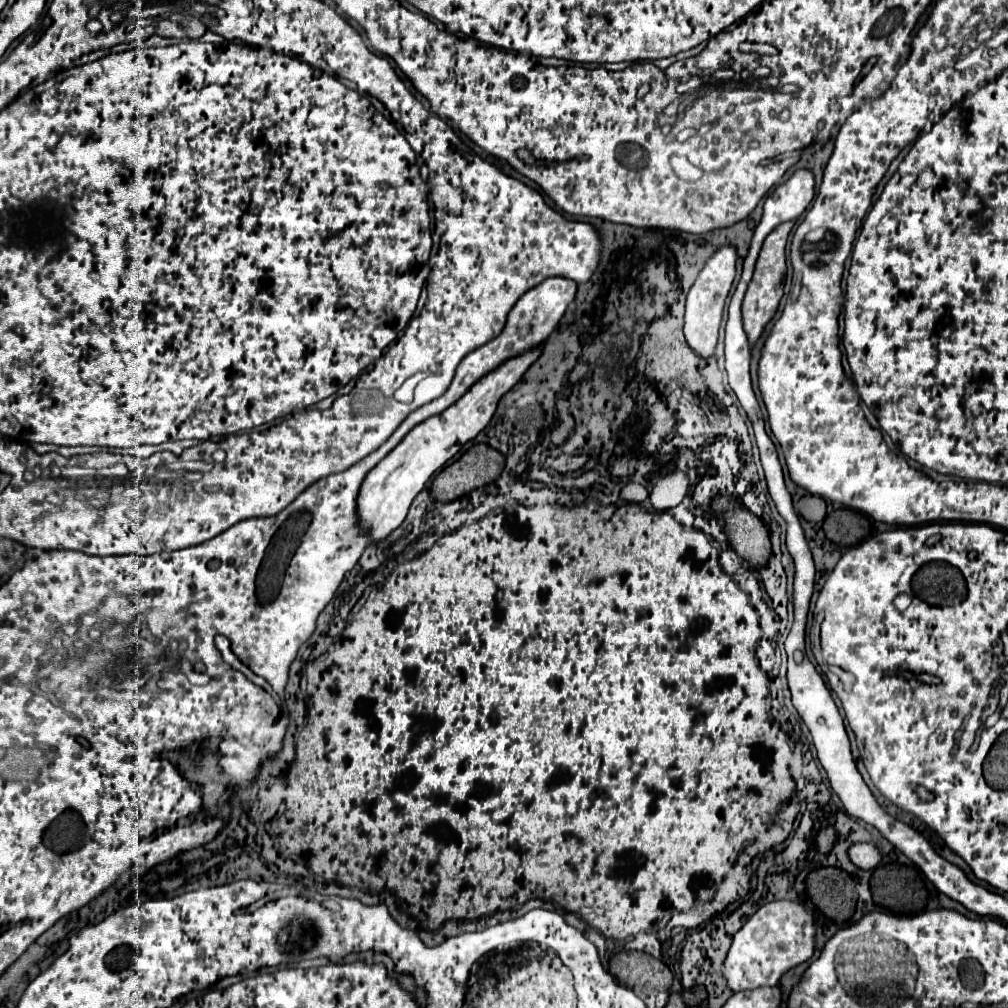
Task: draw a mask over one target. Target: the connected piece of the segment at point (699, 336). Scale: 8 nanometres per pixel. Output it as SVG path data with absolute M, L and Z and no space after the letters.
M722 245L714 251L714 255L706 261L702 271L698 273L688 297L686 297L686 323L684 323L684 335L688 345L700 355L700 357L712 357L714 347L718 341L720 321L722 321L722 309L724 301L730 293L734 273L736 273L736 261L738 261L738 249L734 245Z

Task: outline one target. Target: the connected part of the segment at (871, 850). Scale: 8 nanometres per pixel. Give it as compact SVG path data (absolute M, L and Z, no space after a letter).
M856 843L848 849L848 855L860 869L874 869L880 863L880 851L872 843Z

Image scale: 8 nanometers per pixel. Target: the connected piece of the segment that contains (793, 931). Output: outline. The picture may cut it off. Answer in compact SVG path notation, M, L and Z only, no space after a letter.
M772 901L762 905L748 923L734 935L728 957L722 965L722 977L732 993L744 993L758 987L776 987L780 977L804 963L814 953L814 919L794 901Z

